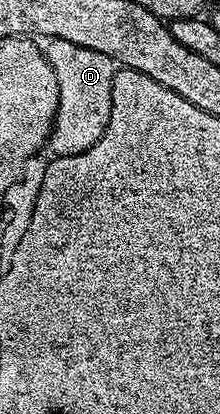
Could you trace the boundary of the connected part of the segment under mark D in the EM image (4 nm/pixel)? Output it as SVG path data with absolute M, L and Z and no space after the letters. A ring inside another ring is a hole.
M53 36L38 39L39 48L45 60L53 68L53 76L57 76L57 116L55 126L49 139L50 153L57 158L77 156L97 140L105 132L111 115L111 97L113 96L113 76L117 63L105 52L93 52L93 48L81 48L77 44L69 44L69 40L57 40Z

